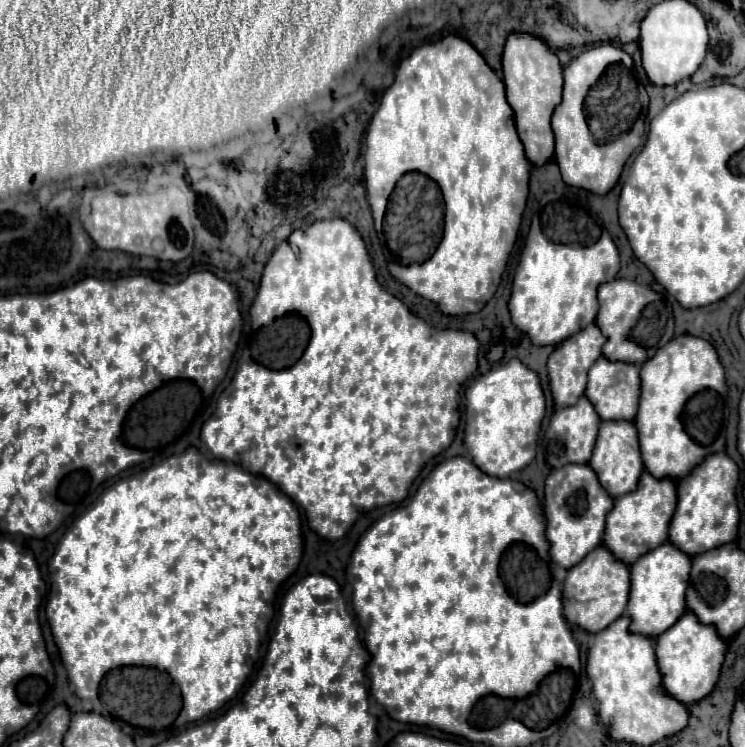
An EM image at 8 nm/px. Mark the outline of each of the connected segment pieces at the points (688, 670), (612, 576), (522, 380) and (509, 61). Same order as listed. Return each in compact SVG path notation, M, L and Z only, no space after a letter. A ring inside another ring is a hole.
M685 612L677 624L657 636L657 662L663 676L665 690L683 704L693 704L705 698L719 680L721 664L725 660L727 642L711 624L701 624L693 612Z
M597 546L581 560L569 568L569 574L563 582L563 602L565 602L565 616L571 624L585 628L587 632L601 632L613 620L617 620L629 602L629 588L631 588L631 574L629 566L615 558L607 546Z
M511 358L479 376L465 390L465 398L465 446L473 462L489 476L499 478L507 478L511 472L525 468L535 458L541 420L545 416L545 394L539 374L527 368L519 358Z
M511 32L503 52L503 82L507 88L507 102L515 110L515 124L519 138L525 146L525 156L541 166L555 152L555 140L551 130L551 114L561 102L563 92L563 68L557 54L545 44L545 40L527 34Z

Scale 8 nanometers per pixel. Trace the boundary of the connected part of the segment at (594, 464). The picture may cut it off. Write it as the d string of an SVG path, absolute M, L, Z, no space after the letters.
M603 420L601 426L599 426L599 436L597 436L597 444L595 444L593 458L591 458L589 466L597 472L597 476L601 480L601 486L613 498L617 498L625 492L631 492L637 486L637 480L643 472L643 460L641 460L635 422L629 422L629 420Z

